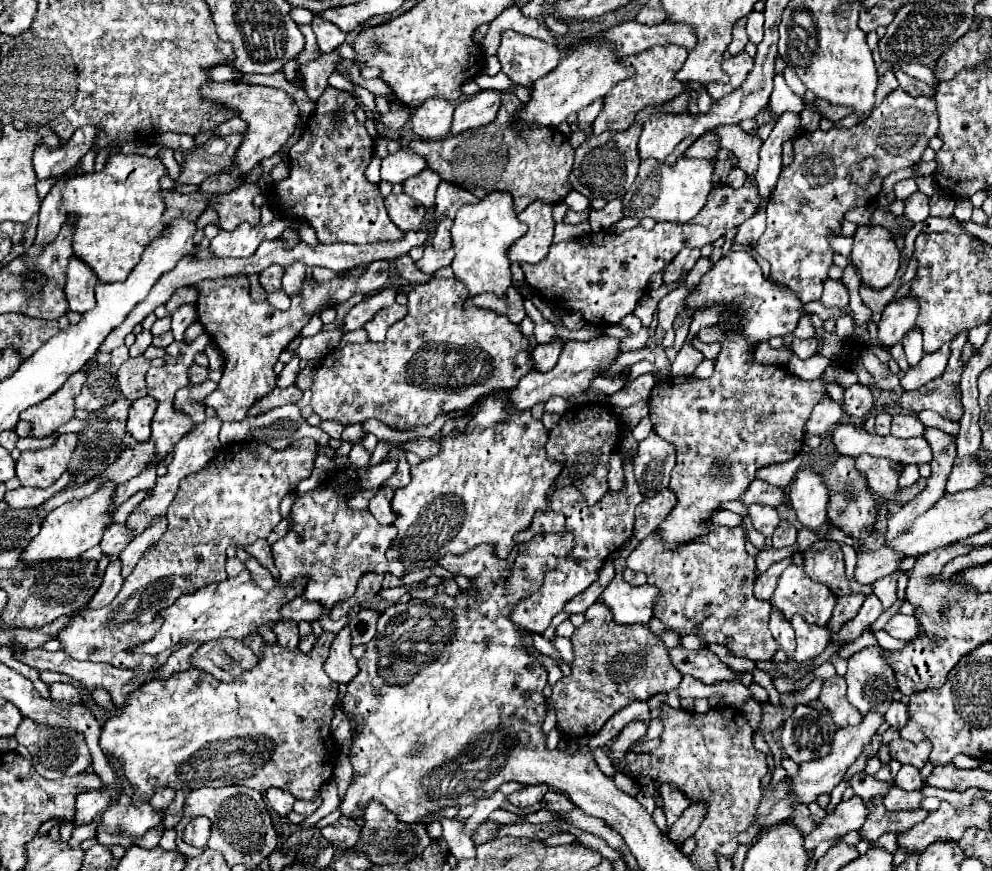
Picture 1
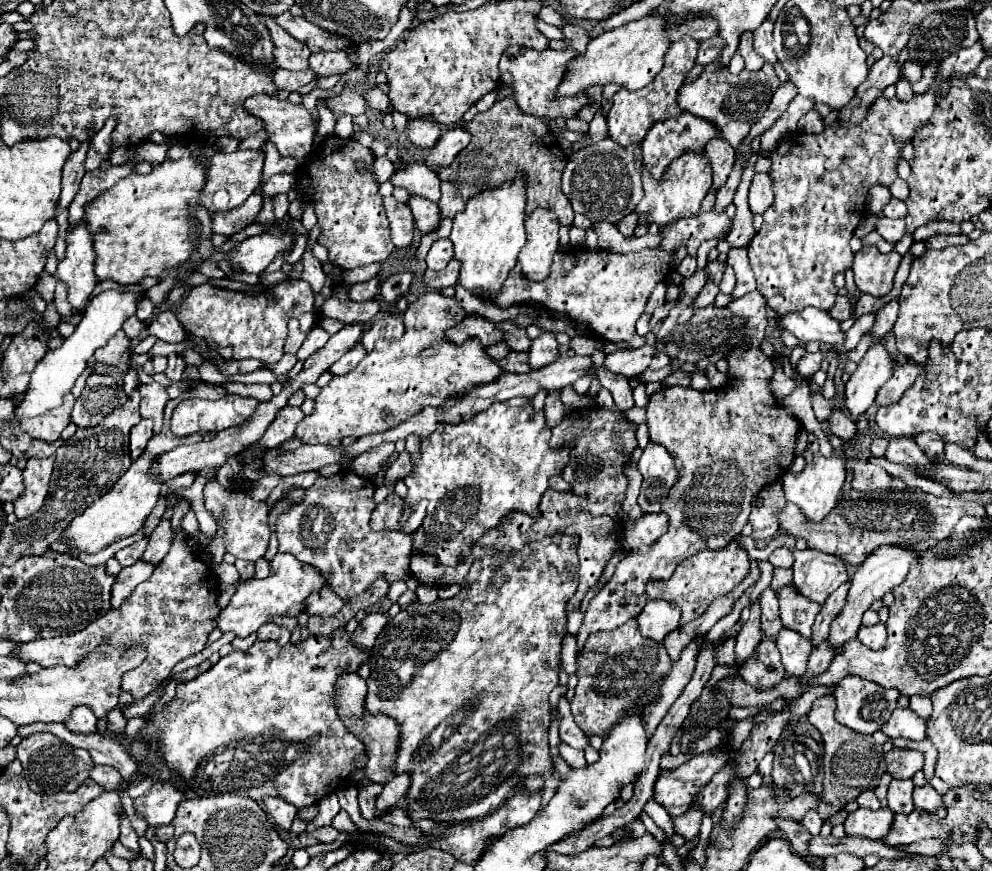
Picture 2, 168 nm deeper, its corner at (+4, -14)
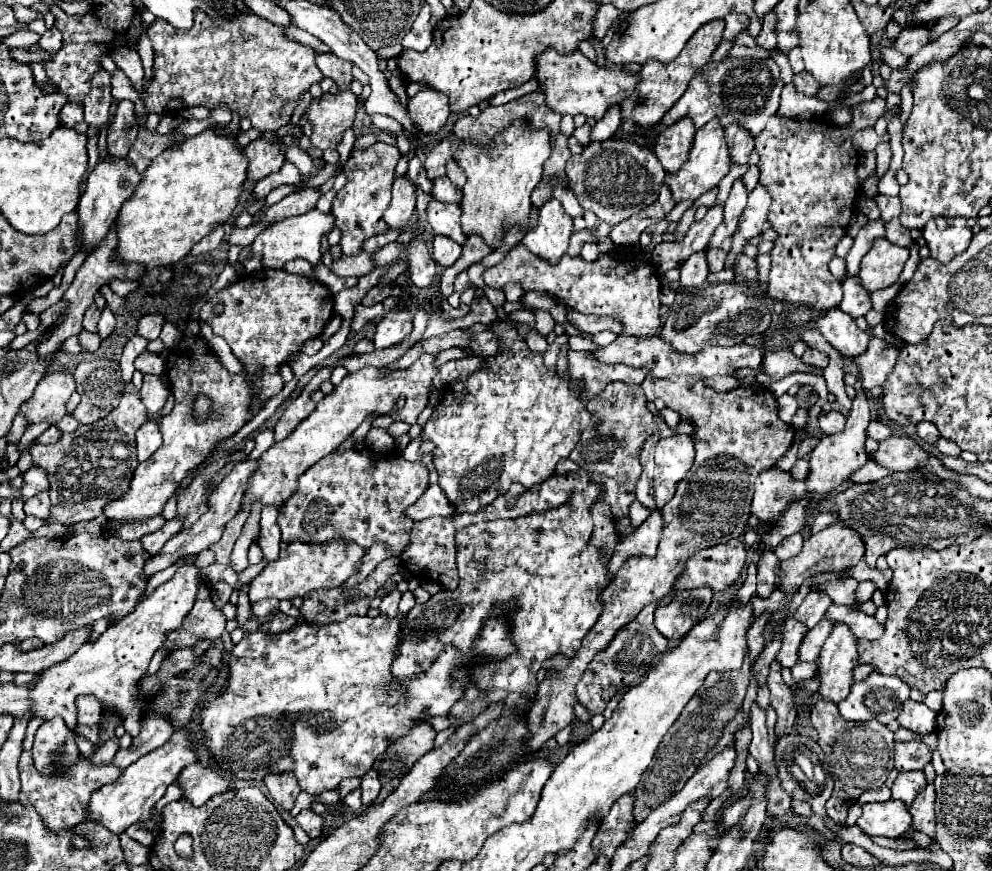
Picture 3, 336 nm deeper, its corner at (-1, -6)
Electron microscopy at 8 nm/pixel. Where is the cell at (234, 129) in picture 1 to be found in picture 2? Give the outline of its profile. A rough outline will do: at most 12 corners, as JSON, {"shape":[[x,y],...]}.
{"shape":[[260,130],[242,140],[240,150],[260,150],[268,142],[268,132]]}

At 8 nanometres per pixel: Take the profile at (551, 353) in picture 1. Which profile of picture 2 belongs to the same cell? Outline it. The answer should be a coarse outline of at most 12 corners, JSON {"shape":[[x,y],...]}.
{"shape":[[554,332],[530,346],[530,366],[544,368],[558,358]]}

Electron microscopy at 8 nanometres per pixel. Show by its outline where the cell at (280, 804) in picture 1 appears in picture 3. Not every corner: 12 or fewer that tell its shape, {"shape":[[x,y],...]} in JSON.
{"shape":[[267,774],[271,800],[285,812],[301,792],[293,774]]}

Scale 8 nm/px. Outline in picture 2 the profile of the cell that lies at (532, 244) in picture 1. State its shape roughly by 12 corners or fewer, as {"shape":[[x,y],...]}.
{"shape":[[538,208],[524,220],[528,242],[518,254],[528,280],[550,274],[560,220]]}

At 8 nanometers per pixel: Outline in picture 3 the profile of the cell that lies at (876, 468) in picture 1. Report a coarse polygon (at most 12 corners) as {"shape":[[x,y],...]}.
{"shape":[[789,392],[777,398],[779,418],[791,422],[799,408],[797,396]]}

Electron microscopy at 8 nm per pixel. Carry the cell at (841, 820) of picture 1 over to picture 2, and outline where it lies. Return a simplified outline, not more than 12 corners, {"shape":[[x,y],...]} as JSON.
{"shape":[[858,808],[844,822],[848,836],[884,838],[894,822],[888,808]]}

